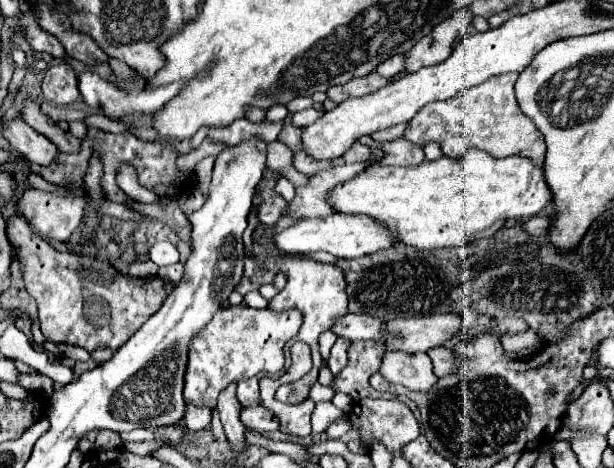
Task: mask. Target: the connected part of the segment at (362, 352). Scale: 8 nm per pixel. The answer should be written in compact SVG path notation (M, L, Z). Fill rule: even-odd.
M370 340L352 342L348 366L338 376L334 376L330 388L334 388L336 392L346 392L352 400L386 398L386 394L376 392L368 384L368 378L378 370L382 356L384 356L382 344L372 344Z

